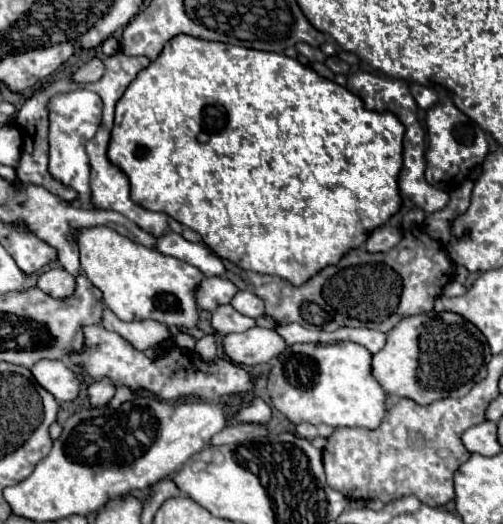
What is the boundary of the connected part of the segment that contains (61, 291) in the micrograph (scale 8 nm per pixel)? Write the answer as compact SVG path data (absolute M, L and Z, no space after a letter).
M55 267L37 277L37 287L55 299L65 299L75 291L75 277Z

